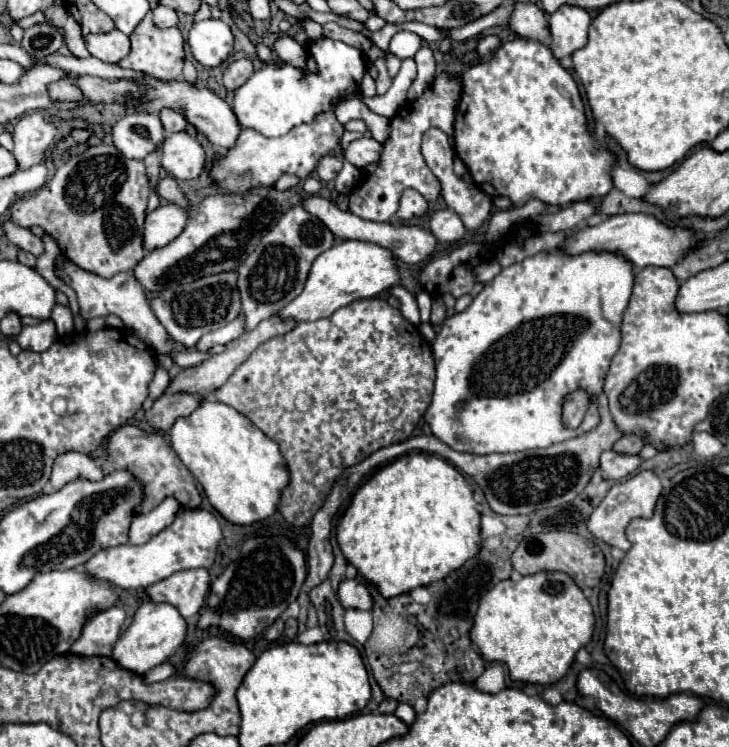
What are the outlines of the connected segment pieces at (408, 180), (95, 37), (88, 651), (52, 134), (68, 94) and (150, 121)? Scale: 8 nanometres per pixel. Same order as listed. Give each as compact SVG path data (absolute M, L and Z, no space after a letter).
M442 72L434 78L434 82L424 90L424 94L418 100L404 104L396 112L396 116L390 120L390 136L384 142L380 164L376 166L374 174L364 178L350 194L350 210L356 216L364 220L374 220L374 222L388 222L392 214L398 210L400 194L406 188L418 190L428 202L440 196L440 182L430 172L430 168L424 162L424 156L420 154L420 140L422 140L422 134L432 126L442 128L444 132L448 132L448 136L452 136L454 112L456 112L456 102L460 98L460 92L462 92L460 80L450 80L448 72L446 74Z
M112 30L106 34L88 34L84 40L88 52L102 62L118 64L130 52L130 38L120 30Z
M112 606L94 612L84 622L82 634L72 644L70 652L78 656L110 656L124 620L126 620L126 612L122 606Z
M30 112L26 116L22 116L18 120L18 124L14 126L14 158L18 160L18 168L26 170L38 162L44 160L44 152L48 150L48 146L52 146L56 138L56 126L44 116L44 112Z
M68 74L68 78L50 84L50 98L52 100L80 100L80 90L74 86L74 76Z
M126 114L112 126L112 140L124 156L144 160L150 152L160 150L164 126L158 114Z

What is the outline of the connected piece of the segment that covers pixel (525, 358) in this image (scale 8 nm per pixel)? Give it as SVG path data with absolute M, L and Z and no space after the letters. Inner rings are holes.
M558 246L502 268L464 312L444 320L432 342L436 384L432 404L424 414L432 434L458 452L492 454L548 448L592 430L600 422L596 400L590 402L582 424L574 430L562 426L562 404L576 390L584 390L592 398L602 394L604 376L620 346L620 320L628 308L632 288L634 268L628 260L620 260L616 252L572 256ZM460 400L466 402L464 410L456 410Z

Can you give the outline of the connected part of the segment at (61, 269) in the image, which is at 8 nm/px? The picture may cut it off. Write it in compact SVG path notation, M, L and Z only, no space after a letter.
M66 258L62 260L60 266L56 266L54 272L64 284L74 288L74 292L78 296L78 304L80 304L80 316L84 320L90 320L94 316L116 314L124 322L124 328L128 332L132 332L134 336L140 336L140 340L144 340L158 356L172 356L174 352L186 350L182 344L176 344L176 340L172 340L172 336L168 336L168 332L164 332L164 326L160 324L160 320L156 320L156 316L148 304L144 288L140 288L140 282L136 280L136 276L132 276L132 272L118 272L112 278L102 278L88 270L78 268L76 264L72 264Z

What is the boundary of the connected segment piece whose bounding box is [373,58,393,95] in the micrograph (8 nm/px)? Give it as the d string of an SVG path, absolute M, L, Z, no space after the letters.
M379 58L373 64L378 70L378 78L375 80L377 95L383 95L390 88L393 79L388 74L384 59Z

